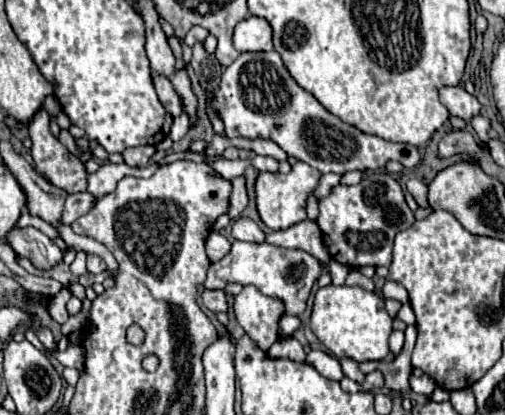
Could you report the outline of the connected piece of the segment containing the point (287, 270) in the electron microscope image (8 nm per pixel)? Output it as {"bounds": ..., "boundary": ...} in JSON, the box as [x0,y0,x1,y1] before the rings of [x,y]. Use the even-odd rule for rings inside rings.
{"bounds":[204,241,324,317],"boundary":[[[234,241],[228,255],[210,265],[204,287],[224,289],[228,283],[254,285],[264,295],[272,299],[280,299],[284,303],[286,315],[300,317],[306,309],[306,299],[310,295],[310,289],[314,281],[322,275],[322,271],[324,271],[324,265],[306,251],[290,251],[290,249],[274,247],[268,243],[256,245],[256,243],[246,243],[246,241]]]}

